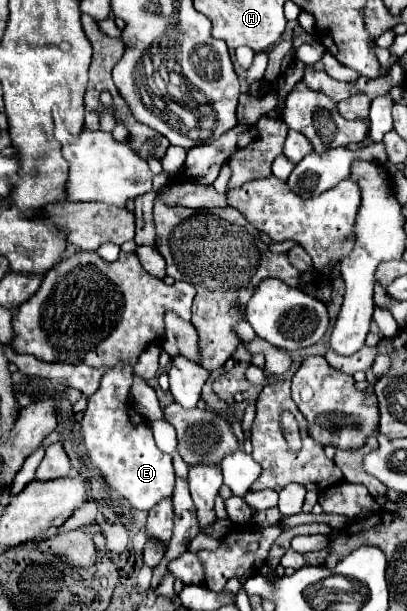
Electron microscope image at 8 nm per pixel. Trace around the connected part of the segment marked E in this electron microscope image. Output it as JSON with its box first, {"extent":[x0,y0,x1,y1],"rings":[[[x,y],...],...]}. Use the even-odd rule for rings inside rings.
{"extent":[81,365,175,511],"rings":[[[115,365],[103,375],[99,391],[87,397],[89,405],[81,419],[81,435],[91,463],[101,471],[105,483],[135,509],[149,511],[157,501],[173,497],[175,471],[171,455],[159,451],[149,423],[131,407],[131,373],[129,365]]]}

